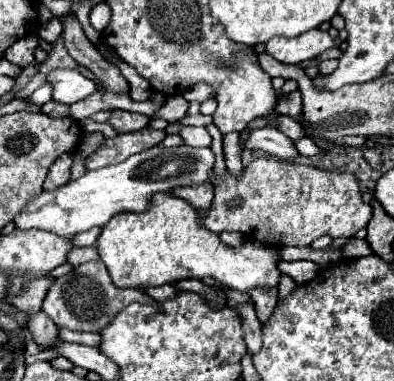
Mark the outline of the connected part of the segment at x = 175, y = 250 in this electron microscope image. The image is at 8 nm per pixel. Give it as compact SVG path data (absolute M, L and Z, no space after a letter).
M155 193L155 195L151 197L151 201L149 201L149 209L145 209L143 213L121 213L121 215L113 217L113 219L101 229L101 235L99 235L99 239L97 239L97 251L99 251L101 261L105 263L105 267L107 267L107 271L109 271L109 277L113 279L113 283L115 283L117 287L149 287L149 285L159 287L159 285L175 283L175 281L181 281L181 279L193 279L193 277L195 277L195 279L205 279L205 277L213 277L213 279L217 279L221 285L229 285L229 287L235 289L235 291L247 293L247 291L251 291L251 289L273 289L273 287L279 285L279 277L281 277L281 273L279 273L279 269L277 269L279 251L277 251L275 247L267 247L267 245L261 245L261 243L257 243L257 241L247 241L247 243L243 243L241 247L235 247L235 249L233 249L233 247L227 247L227 245L219 239L219 233L207 231L207 229L199 223L197 211L195 211L185 199L173 197L171 193Z

